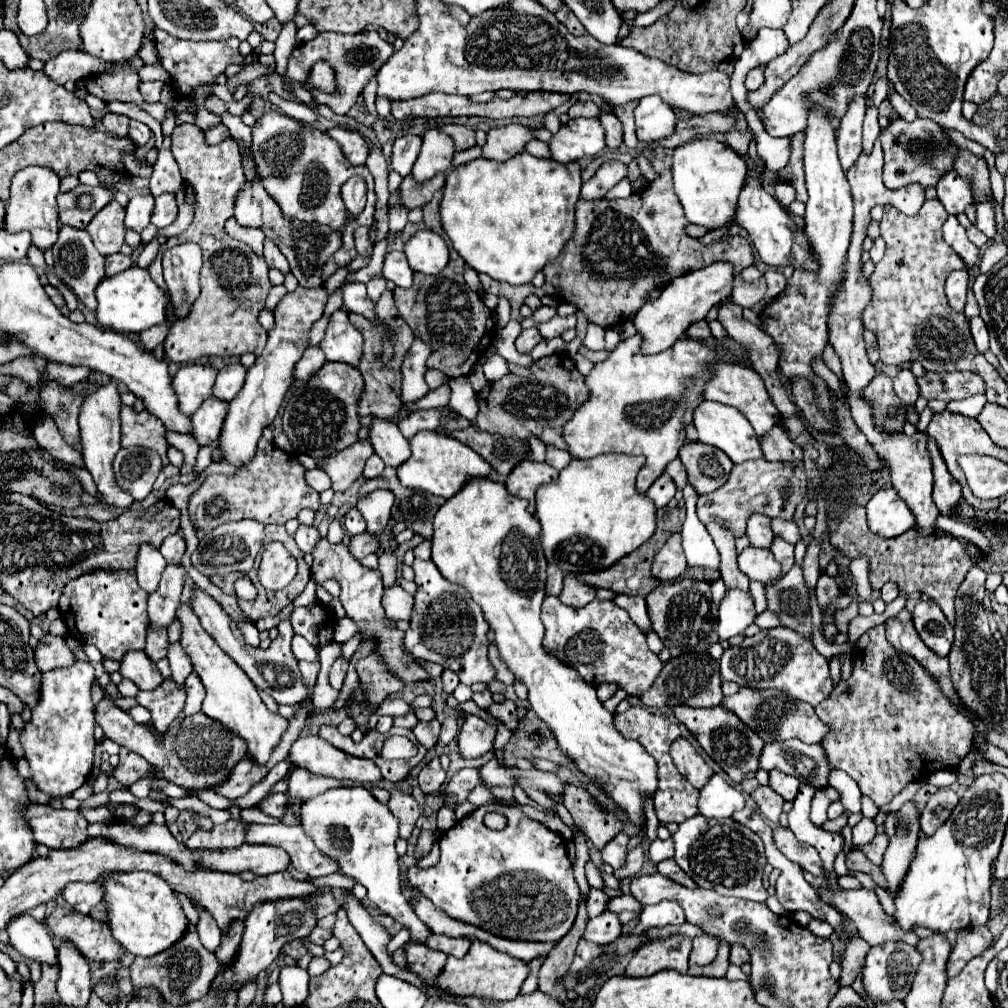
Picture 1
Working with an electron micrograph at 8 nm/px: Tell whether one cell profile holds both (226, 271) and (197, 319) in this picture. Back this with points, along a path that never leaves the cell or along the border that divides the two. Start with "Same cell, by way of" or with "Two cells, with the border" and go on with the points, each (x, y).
Same cell, by way of (226, 299)

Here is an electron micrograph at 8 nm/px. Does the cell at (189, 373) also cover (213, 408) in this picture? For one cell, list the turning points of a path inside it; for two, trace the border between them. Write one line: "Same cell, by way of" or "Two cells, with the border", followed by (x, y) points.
Two cells, with the border (189, 416), (196, 413), (196, 411), (200, 408), (200, 405), (206, 399), (208, 399), (208, 397), (211, 396)

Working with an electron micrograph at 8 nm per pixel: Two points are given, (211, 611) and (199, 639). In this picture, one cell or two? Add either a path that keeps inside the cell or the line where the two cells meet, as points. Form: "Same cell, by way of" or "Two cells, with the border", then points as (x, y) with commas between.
Two cells, with the border (191, 606), (193, 612), (199, 617), (206, 633), (213, 637), (214, 641), (220, 646), (220, 649), (244, 671)

